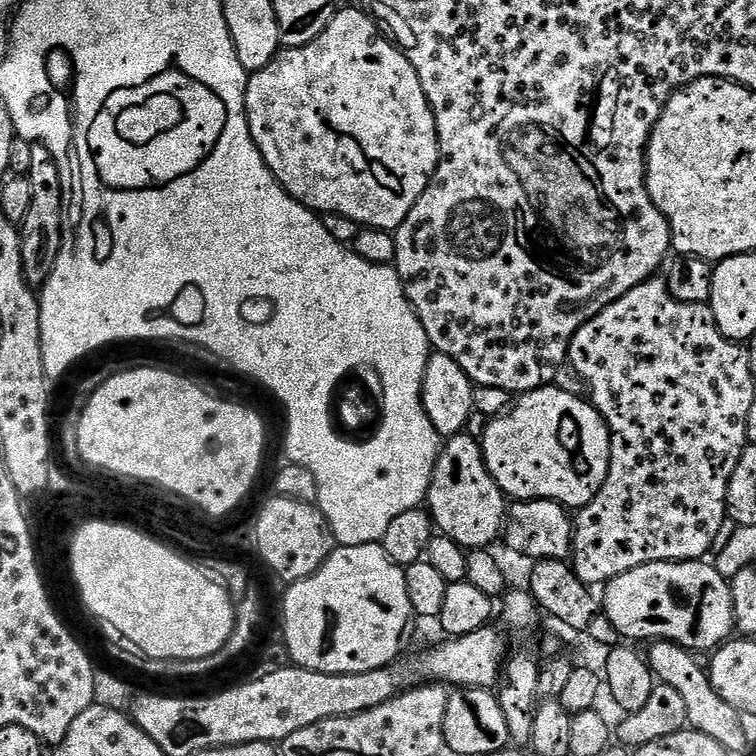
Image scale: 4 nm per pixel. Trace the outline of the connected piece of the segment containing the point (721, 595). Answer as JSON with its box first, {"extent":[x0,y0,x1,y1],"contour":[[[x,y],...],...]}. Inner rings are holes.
{"extent":[603,560,734,654],"contour":[[[667,560],[618,574],[618,578],[603,585],[603,615],[625,641],[670,640],[693,654],[711,653],[733,635],[734,602],[730,598],[729,577],[708,563]]]}

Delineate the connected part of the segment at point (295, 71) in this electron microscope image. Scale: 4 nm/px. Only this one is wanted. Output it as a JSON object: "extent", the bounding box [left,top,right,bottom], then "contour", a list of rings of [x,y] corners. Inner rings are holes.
{"extent":[244,7,440,233],"contour":[[[341,7],[336,17],[330,22],[330,26],[326,26],[326,30],[322,30],[322,34],[314,38],[314,42],[301,48],[284,48],[276,53],[276,57],[261,72],[251,73],[246,86],[244,109],[250,126],[250,134],[266,166],[270,166],[274,178],[296,201],[311,208],[317,214],[326,212],[342,214],[358,226],[380,228],[384,232],[395,233],[396,229],[402,226],[406,214],[414,210],[414,202],[422,198],[426,186],[432,181],[432,176],[440,165],[440,143],[436,133],[436,119],[414,66],[410,66],[404,53],[380,31],[376,21],[368,15],[367,11],[357,8]]]}

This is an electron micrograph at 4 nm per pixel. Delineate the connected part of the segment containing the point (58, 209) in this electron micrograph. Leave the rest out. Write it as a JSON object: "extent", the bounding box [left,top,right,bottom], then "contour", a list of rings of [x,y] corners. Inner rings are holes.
{"extent":[18,144,64,290],"contour":[[[32,144],[33,160],[30,161],[28,181],[34,190],[34,198],[30,202],[30,210],[26,210],[26,218],[18,225],[22,238],[22,274],[26,274],[26,282],[30,287],[40,290],[50,278],[54,270],[54,262],[58,262],[58,254],[62,250],[64,237],[64,200],[62,199],[62,174],[58,174],[58,166],[41,144]]]}

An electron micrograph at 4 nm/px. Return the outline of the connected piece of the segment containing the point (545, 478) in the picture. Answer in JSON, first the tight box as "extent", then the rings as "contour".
{"extent":[482,386,612,510],"contour":[[[545,386],[525,392],[504,415],[487,421],[482,439],[484,461],[505,497],[513,501],[553,500],[563,504],[565,509],[579,510],[595,498],[602,482],[606,482],[612,457],[612,435],[587,399],[579,400],[574,393],[556,387]]]}

